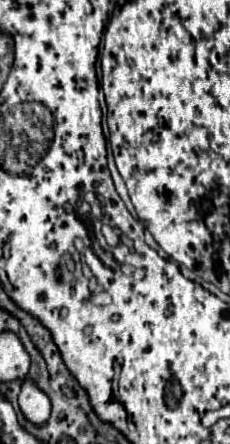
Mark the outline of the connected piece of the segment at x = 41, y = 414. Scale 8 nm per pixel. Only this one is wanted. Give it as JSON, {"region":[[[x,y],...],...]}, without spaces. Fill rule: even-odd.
{"region":[[[24,380],[22,382],[22,392],[18,396],[18,404],[24,412],[24,416],[34,422],[34,424],[46,424],[46,420],[50,418],[50,398],[46,392],[42,392],[38,388],[36,382]]]}

